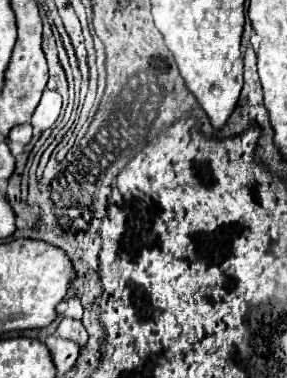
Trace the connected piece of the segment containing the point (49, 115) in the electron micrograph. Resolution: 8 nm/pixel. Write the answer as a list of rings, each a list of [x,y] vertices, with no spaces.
[[[44,90],[42,100],[40,100],[38,108],[34,110],[32,122],[30,122],[34,126],[34,142],[46,128],[50,128],[58,120],[60,106],[62,106],[60,94],[56,90]]]

